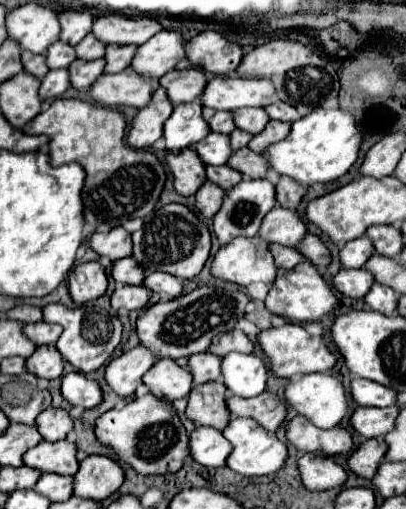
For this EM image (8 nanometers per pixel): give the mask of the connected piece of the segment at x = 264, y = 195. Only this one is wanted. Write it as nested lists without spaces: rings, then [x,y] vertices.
[[[261,178],[261,180],[241,180],[237,186],[233,186],[223,200],[221,210],[217,212],[217,216],[213,216],[213,230],[217,240],[225,246],[229,244],[233,238],[237,236],[255,236],[259,230],[261,220],[265,218],[265,214],[275,206],[275,186]]]

